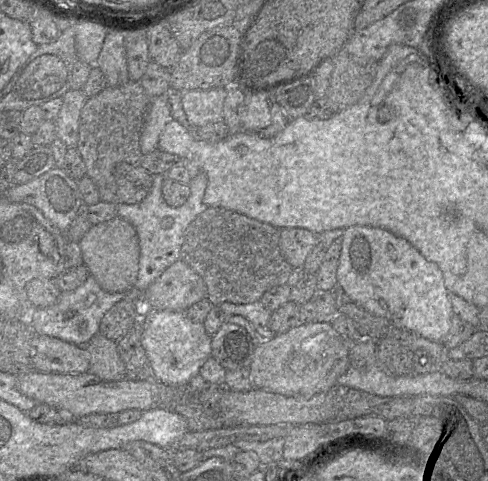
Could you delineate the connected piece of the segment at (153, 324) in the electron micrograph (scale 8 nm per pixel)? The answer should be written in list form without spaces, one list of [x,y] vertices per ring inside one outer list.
[[[146,310],[142,312],[142,346],[149,360],[153,378],[172,387],[187,387],[198,377],[204,362],[211,357],[211,336],[207,334],[203,323],[191,321],[185,312],[168,310]]]

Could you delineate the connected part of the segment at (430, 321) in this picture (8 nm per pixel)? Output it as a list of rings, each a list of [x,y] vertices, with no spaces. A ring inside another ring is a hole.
[[[359,225],[345,228],[337,269],[337,286],[369,313],[385,318],[391,324],[430,341],[440,342],[451,327],[451,318],[454,313],[442,271],[436,263],[425,259],[406,239],[389,230]]]

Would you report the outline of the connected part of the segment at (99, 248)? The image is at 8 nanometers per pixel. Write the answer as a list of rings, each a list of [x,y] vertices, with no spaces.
[[[115,217],[93,225],[79,245],[84,265],[104,291],[128,293],[134,289],[139,271],[140,246],[137,232],[129,222]]]

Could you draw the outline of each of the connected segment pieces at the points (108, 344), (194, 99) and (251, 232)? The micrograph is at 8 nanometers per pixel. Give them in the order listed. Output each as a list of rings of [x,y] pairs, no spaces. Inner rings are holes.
[[[97,333],[85,345],[89,358],[88,373],[104,381],[120,381],[126,378],[126,367],[117,342]]]
[[[227,88],[190,90],[181,94],[183,110],[192,127],[202,127],[223,120]]]
[[[208,207],[185,231],[181,260],[203,279],[213,306],[224,302],[249,304],[269,289],[287,284],[293,267],[279,249],[280,229],[238,212]]]

